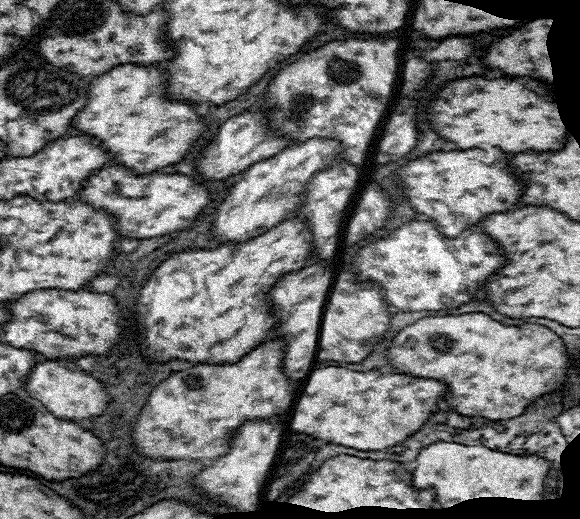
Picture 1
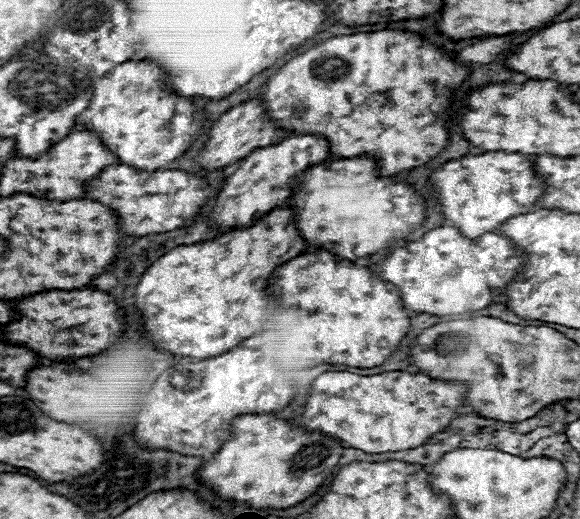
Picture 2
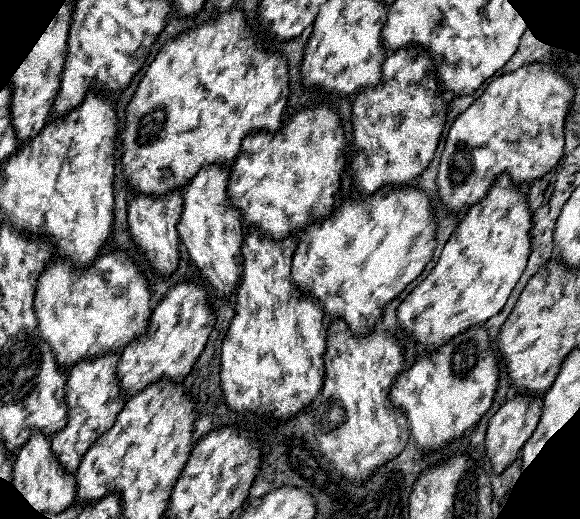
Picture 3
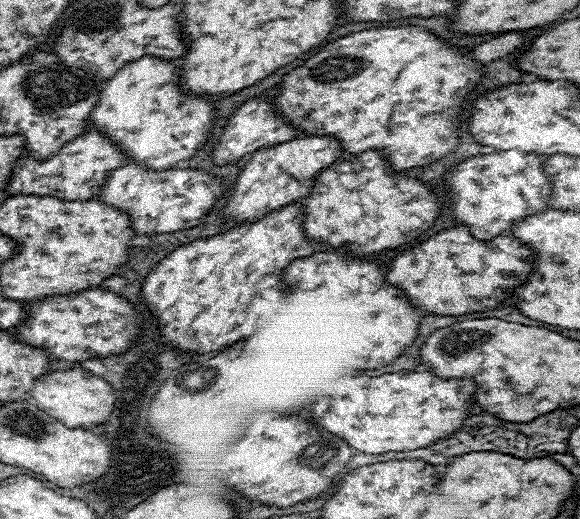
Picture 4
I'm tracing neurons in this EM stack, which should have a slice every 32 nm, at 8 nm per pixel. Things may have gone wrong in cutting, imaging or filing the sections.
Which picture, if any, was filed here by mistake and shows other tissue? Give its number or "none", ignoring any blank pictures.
none

